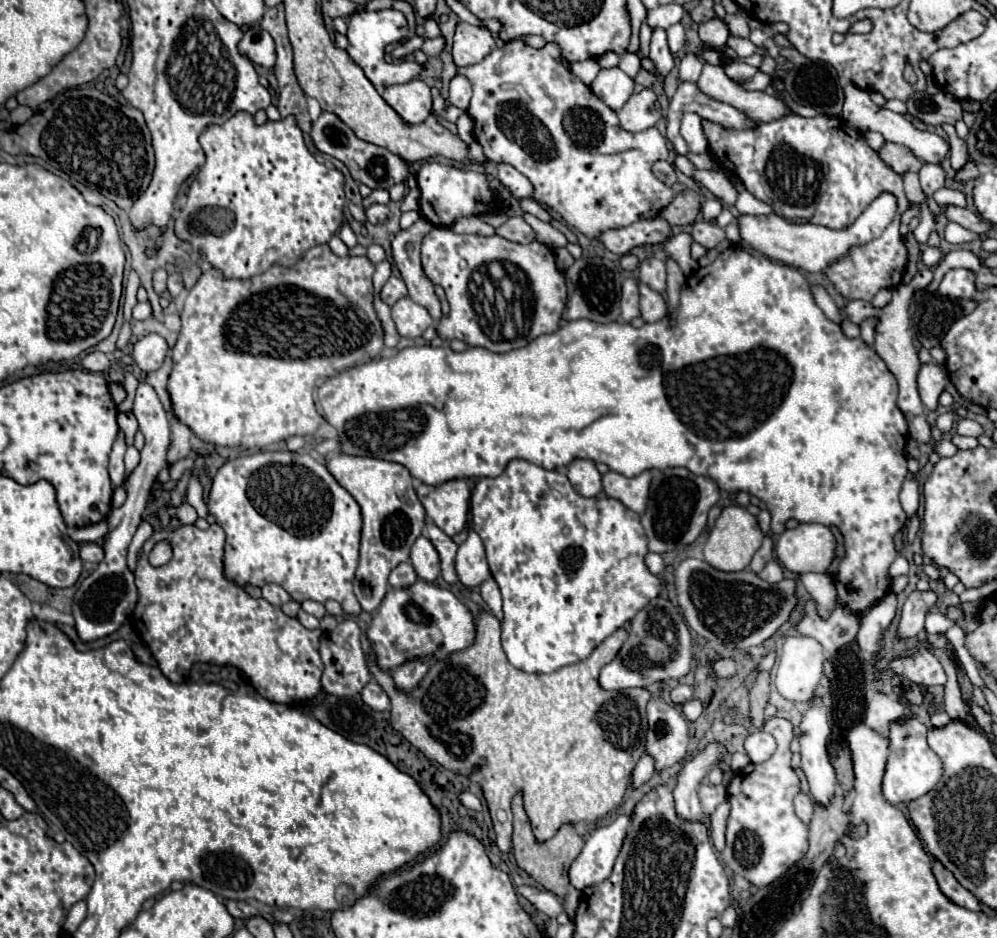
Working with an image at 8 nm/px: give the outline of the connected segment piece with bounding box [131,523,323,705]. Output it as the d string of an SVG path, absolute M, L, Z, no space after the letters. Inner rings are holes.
M213 523L207 531L181 525L153 533L141 549L135 569L139 589L139 601L131 615L135 633L149 645L161 673L171 683L183 683L191 665L201 661L241 669L257 693L273 703L295 705L313 699L321 691L319 639L323 631L305 629L297 619L287 617L281 607L265 599L253 599L227 581L223 575L223 547L225 531L219 523ZM161 539L171 541L173 559L167 565L153 567L147 555Z

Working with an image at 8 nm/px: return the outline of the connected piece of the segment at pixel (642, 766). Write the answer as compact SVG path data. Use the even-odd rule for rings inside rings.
M643 755L643 757L639 759L639 763L635 765L635 769L633 769L633 779L631 779L633 789L637 789L637 787L641 787L643 783L647 783L647 781L653 777L653 773L655 773L653 757Z

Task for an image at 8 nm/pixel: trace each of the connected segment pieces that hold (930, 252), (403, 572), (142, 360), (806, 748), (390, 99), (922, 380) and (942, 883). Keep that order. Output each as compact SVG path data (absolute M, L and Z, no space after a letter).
M928 247L923 253L922 253L922 262L927 266L927 267L933 267L937 265L940 260L942 259L943 254L942 252L934 247Z
M409 561L397 565L389 575L389 585L395 587L395 589L409 587L409 585L413 585L413 581L417 581L417 573L415 573L415 569Z
M151 333L151 335L141 337L135 343L133 359L141 371L145 371L145 373L157 371L165 359L165 355L167 355L167 349L169 349L167 341L161 335Z
M815 701L813 707L803 715L799 731L803 733L803 737L801 737L801 757L803 757L801 769L807 775L807 781L809 781L809 787L811 787L811 797L821 805L829 805L831 797L835 795L837 779L835 779L835 769L833 769L833 765L829 763L829 757L827 757L827 739L831 735L831 727L829 727L829 721L827 721L827 709L821 701Z
M413 79L403 85L385 87L381 97L407 121L407 123L421 123L431 113L431 91L429 85L421 79Z
M927 363L919 371L919 395L921 401L925 403L927 409L937 409L939 407L939 395L947 387L947 371L939 367L937 363Z
M939 861L933 863L933 875L939 883L939 889L943 891L943 895L953 901L959 907L965 907L969 911L981 911L981 903L973 897L973 893L969 893L965 887L959 885L959 881L953 877L953 873L949 873Z

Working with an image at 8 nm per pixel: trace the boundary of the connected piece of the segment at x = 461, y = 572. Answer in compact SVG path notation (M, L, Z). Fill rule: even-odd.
M469 531L469 537L465 539L465 543L459 545L455 567L457 567L459 581L465 587L479 587L485 579L491 577L489 565L485 559L483 541L481 537L477 537L475 531Z

